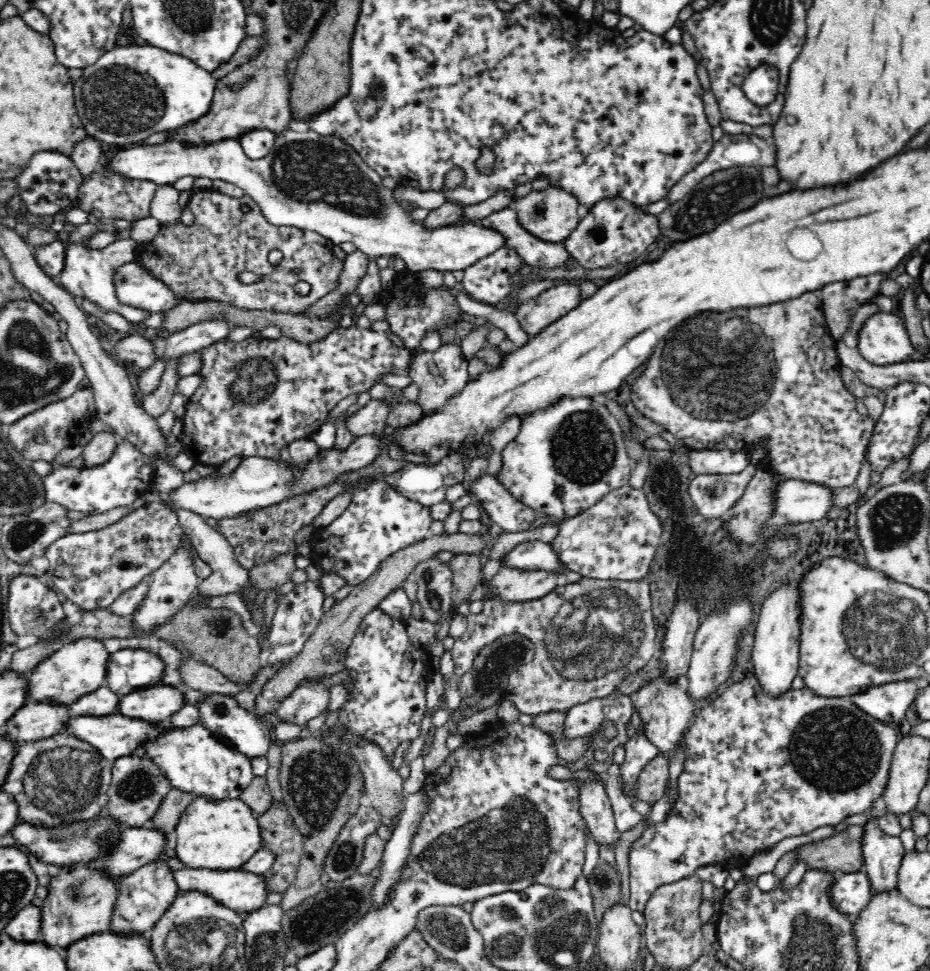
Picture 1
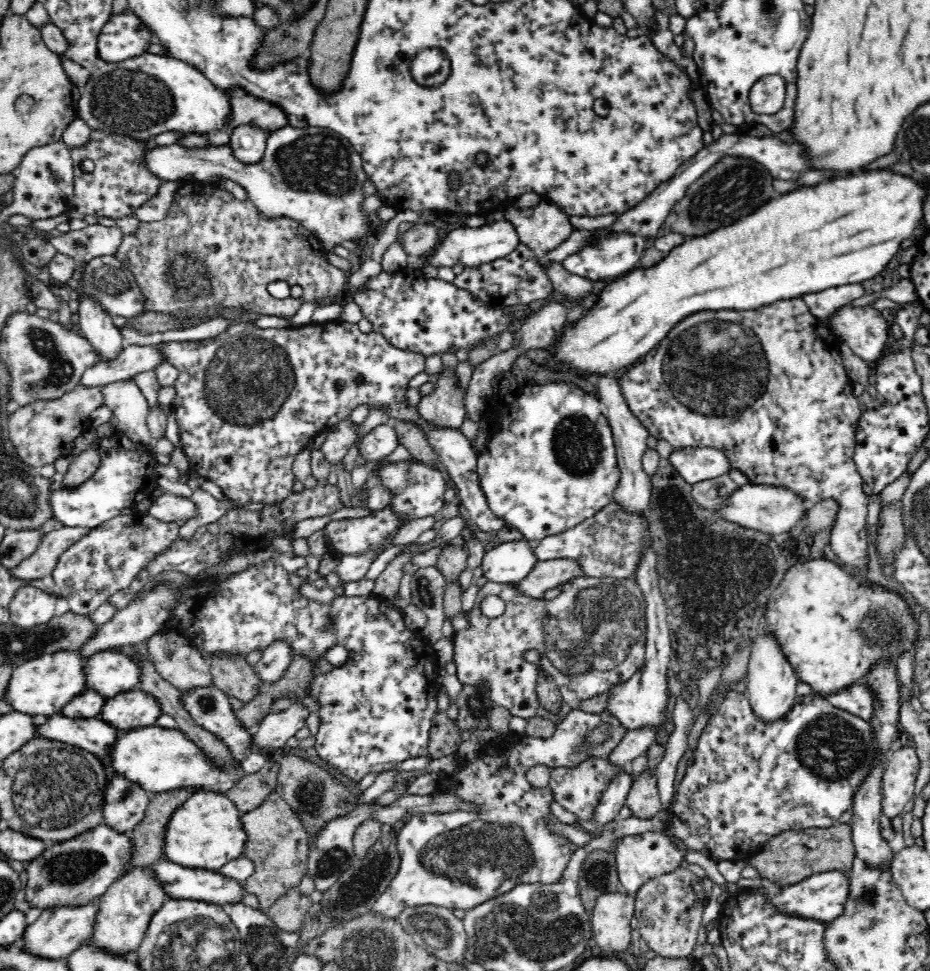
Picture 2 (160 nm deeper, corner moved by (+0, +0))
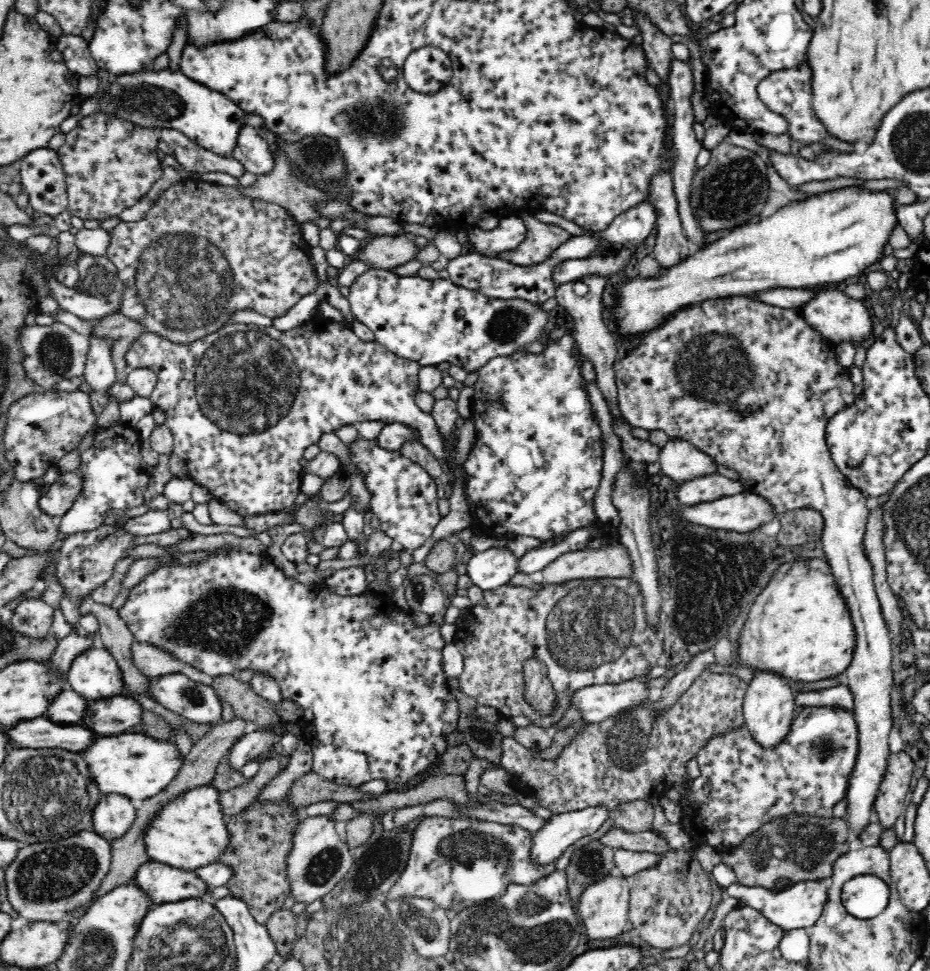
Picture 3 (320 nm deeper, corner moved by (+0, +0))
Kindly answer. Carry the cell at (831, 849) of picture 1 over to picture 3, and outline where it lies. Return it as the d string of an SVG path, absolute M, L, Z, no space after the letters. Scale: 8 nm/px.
M790 812L785 816L774 816L770 822L762 824L758 830L744 836L744 840L732 846L726 852L720 852L721 862L730 867L736 878L736 883L742 886L767 888L772 892L783 891L797 882L815 881L830 877L832 866L848 850L848 833L846 821L834 816L814 816L813 814L798 814Z

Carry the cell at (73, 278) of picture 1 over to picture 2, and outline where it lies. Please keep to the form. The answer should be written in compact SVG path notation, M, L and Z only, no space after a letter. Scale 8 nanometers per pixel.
M84 300L79 308L82 335L94 347L96 362L114 360L124 348L120 328L114 326L112 317L93 300Z

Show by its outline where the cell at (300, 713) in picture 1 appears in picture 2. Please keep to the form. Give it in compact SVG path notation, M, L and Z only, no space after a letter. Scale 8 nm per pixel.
M299 704L291 705L283 712L270 712L261 719L257 732L250 736L250 752L260 752L264 748L284 749L286 740L305 727L308 715L308 710Z

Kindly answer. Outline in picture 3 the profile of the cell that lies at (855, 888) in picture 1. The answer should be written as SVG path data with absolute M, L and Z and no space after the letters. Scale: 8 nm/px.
M824 878L815 881L797 882L783 891L772 892L767 888L742 886L732 883L726 889L727 896L736 898L740 904L750 906L762 913L769 922L782 927L782 930L807 929L812 927L821 916L823 904L828 898L830 880Z

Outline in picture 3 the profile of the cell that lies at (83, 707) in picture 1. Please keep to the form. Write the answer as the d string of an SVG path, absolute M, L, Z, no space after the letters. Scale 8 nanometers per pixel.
M67 688L52 698L43 718L66 725L76 725L85 716L90 702Z

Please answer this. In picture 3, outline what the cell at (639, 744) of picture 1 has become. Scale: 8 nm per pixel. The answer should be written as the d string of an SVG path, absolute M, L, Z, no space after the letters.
M588 807L582 810L553 814L544 826L532 832L530 861L532 865L556 864L557 860L579 838L596 832L608 818L606 807Z

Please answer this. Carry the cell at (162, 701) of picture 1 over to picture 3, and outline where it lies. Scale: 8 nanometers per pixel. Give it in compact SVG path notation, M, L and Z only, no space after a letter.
M120 694L90 702L78 724L95 736L109 737L124 733L130 726L140 723L142 712L143 708L136 700Z

